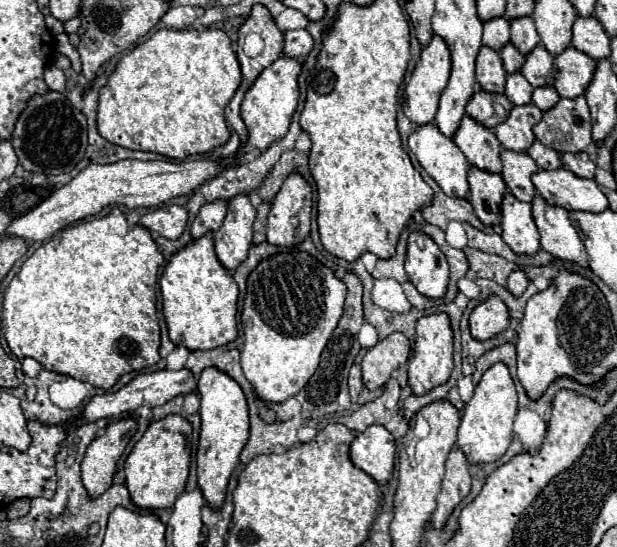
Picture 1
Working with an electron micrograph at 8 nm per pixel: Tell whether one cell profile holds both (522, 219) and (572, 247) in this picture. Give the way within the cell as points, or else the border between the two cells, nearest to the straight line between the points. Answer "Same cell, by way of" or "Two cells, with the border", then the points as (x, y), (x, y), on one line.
Two cells, with the border (531, 203), (533, 207), (533, 218), (536, 227), (540, 232), (541, 250)

